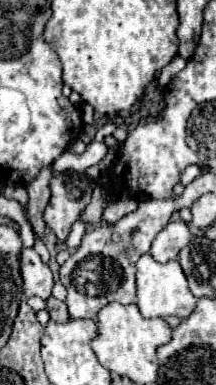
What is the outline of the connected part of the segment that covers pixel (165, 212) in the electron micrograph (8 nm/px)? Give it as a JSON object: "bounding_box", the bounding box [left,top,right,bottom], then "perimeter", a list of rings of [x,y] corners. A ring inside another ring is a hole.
{"bounding_box":[59,199,177,321],"perimeter":[[[149,199],[139,203],[137,211],[127,219],[121,219],[115,225],[93,227],[83,235],[77,251],[59,269],[59,281],[67,289],[65,303],[71,319],[95,321],[97,313],[113,301],[119,301],[121,305],[135,303],[135,263],[149,251],[151,241],[169,223],[173,211],[177,211],[175,199]]]}

